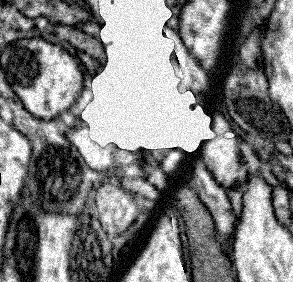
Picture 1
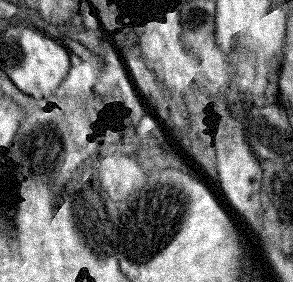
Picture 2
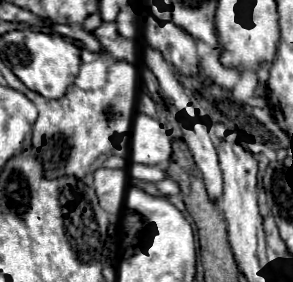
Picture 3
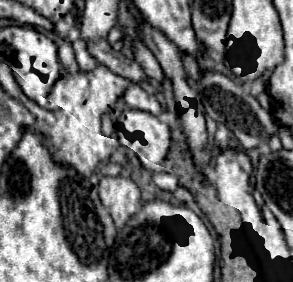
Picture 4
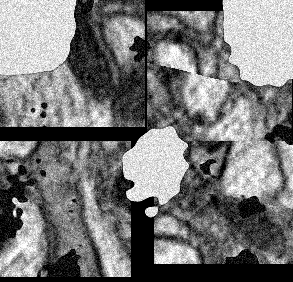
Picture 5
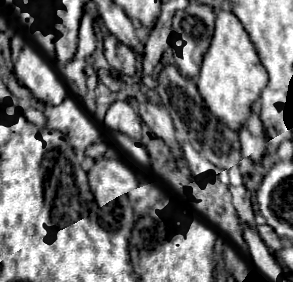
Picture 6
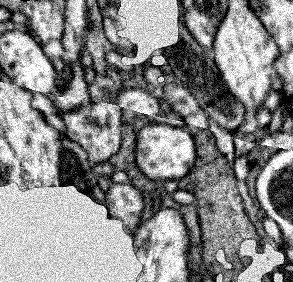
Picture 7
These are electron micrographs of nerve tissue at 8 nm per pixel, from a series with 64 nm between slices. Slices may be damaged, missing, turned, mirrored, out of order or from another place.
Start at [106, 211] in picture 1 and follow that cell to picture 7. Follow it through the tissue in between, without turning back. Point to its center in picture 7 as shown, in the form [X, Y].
[125, 205]

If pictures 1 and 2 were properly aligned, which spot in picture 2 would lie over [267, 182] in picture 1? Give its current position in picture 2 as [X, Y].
[276, 216]

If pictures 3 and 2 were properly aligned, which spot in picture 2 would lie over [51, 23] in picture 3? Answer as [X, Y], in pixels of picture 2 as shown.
[44, 24]

